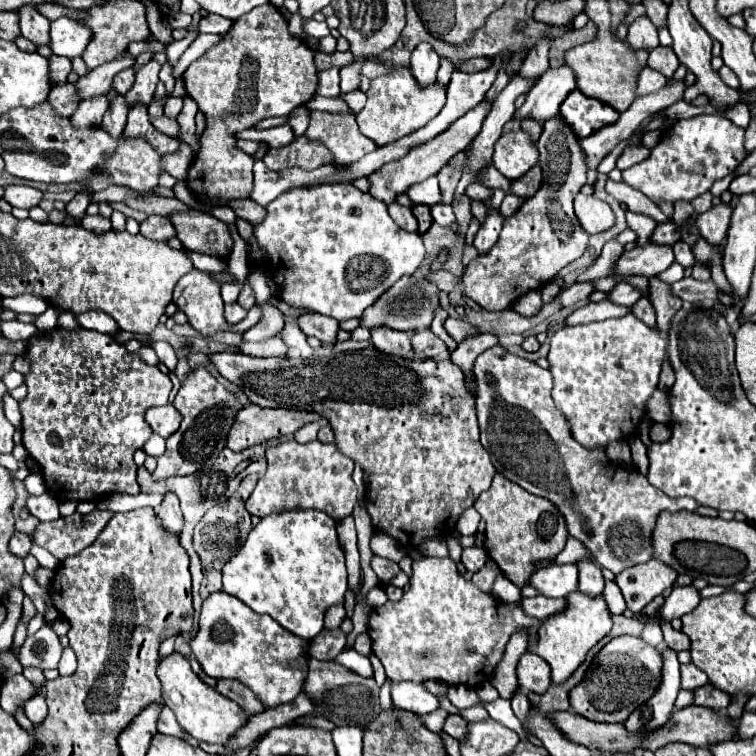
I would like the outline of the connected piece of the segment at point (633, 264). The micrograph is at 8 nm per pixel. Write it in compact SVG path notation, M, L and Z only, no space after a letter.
M645 244L645 246L635 246L633 250L627 250L615 266L617 280L623 276L657 276L663 270L667 270L675 262L673 258L673 246L661 246L661 244Z

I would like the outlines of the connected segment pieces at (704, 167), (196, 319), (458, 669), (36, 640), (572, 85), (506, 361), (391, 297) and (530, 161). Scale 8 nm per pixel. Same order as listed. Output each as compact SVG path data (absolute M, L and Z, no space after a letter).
M699 114L689 120L679 120L663 132L659 144L651 150L651 156L645 162L623 172L623 180L655 204L661 200L673 204L679 200L691 202L693 198L709 192L715 180L725 178L743 162L743 136L743 128L719 114Z
M191 270L189 274L185 274L177 286L175 286L175 292L173 292L173 302L177 304L179 310L183 310L189 318L189 324L201 332L203 336L211 336L219 330L231 330L238 332L245 332L253 327L261 318L261 309L259 305L255 304L248 312L246 317L235 325L227 324L227 320L223 318L223 300L221 300L221 292L219 292L221 284L209 274L209 272L201 272L201 270Z
M425 556L412 563L412 576L409 580L411 588L403 594L399 602L387 602L381 610L371 614L369 620L369 636L373 640L373 654L381 658L387 678L391 682L425 682L425 680L439 680L449 686L453 684L469 684L479 686L481 682L489 680L499 664L509 638L517 632L525 632L529 638L527 652L533 652L537 644L537 630L543 622L527 616L523 606L503 602L501 598L481 592L473 582L465 580L459 574L457 564L447 558L431 558Z
M51 626L39 628L33 636L27 636L23 646L19 648L19 662L23 666L33 666L33 668L57 668L61 660L63 646L59 642L59 636L51 630Z
M563 64L559 68L549 68L537 84L527 94L527 102L515 112L519 118L535 118L537 122L545 122L547 118L559 112L559 104L577 88L577 80L573 70Z
M493 346L475 360L473 372L477 378L477 420L481 428L481 444L491 454L493 466L499 474L529 494L553 502L561 510L569 534L577 540L583 540L601 568L619 574L625 568L649 562L653 558L651 532L659 514L681 510L693 512L697 508L697 502L691 498L669 498L659 488L649 484L647 476L639 474L637 470L629 468L627 472L625 468L619 468L607 458L605 452L587 452L587 448L579 446L579 442L571 436L571 424L567 424L567 418L563 412L559 412L559 408L555 408L551 398L553 380L549 370L543 370L531 360L507 352L503 346Z
M403 276L399 282L395 282L373 306L363 312L361 320L363 326L389 326L393 330L415 330L415 328L427 328L433 320L433 310L439 306L437 298L439 290L433 282L429 282L425 276Z
M525 130L505 132L495 144L493 164L509 180L521 178L537 162L539 162L537 146Z

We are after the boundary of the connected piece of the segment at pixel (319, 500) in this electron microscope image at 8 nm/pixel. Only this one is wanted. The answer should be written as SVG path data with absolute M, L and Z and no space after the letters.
M295 440L279 442L265 450L267 472L259 478L251 498L247 500L247 510L253 516L267 516L273 512L295 510L295 508L315 508L327 512L333 520L343 520L349 516L357 504L357 488L351 478L353 462L343 456L335 444L323 444L319 440L299 444Z

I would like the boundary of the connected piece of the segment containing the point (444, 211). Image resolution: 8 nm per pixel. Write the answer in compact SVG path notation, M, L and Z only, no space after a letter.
M435 204L435 206L431 206L431 216L441 226L451 226L455 222L455 214L453 214L451 204Z

